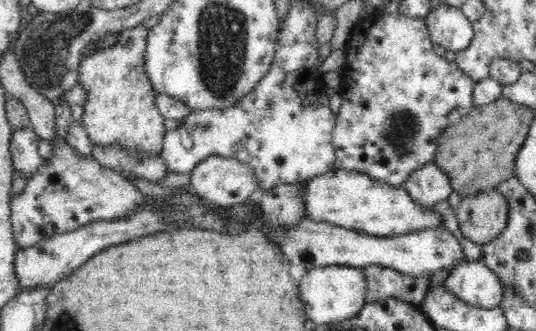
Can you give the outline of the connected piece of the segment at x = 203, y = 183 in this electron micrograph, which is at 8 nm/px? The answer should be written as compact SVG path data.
M207 156L203 158L190 174L192 190L207 203L218 206L234 207L242 205L248 198L258 198L261 194L255 181L254 171L244 162L235 158Z

